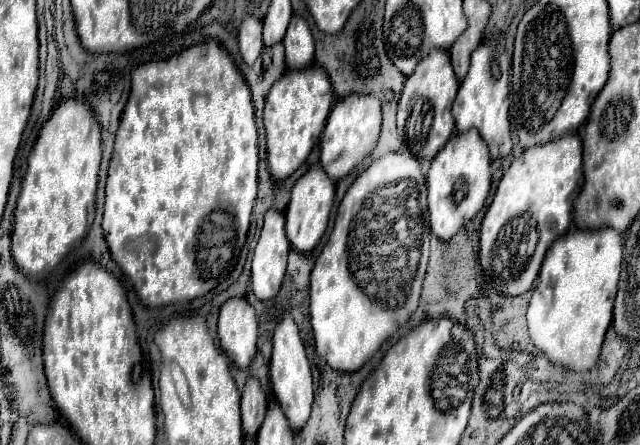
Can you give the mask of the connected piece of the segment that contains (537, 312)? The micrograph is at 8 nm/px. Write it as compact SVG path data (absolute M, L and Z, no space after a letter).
M575 230L549 248L527 310L529 338L553 364L591 370L613 318L613 300L623 264L623 238L615 230Z

